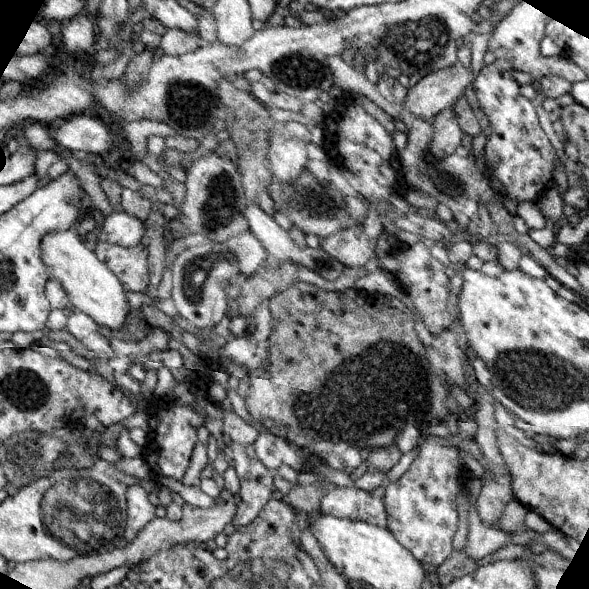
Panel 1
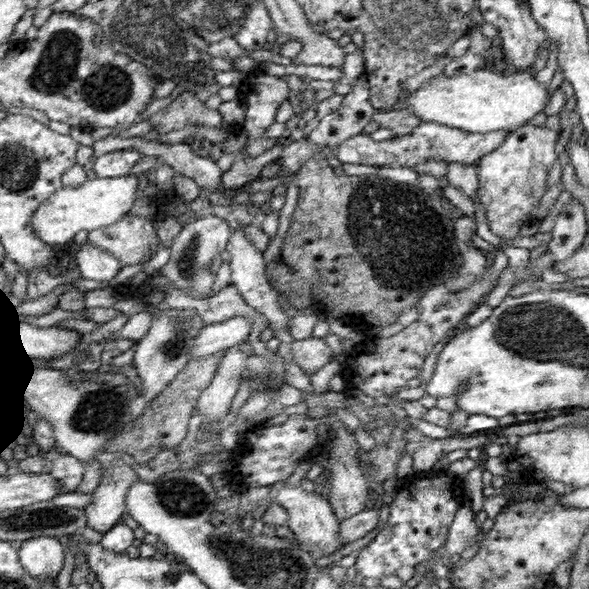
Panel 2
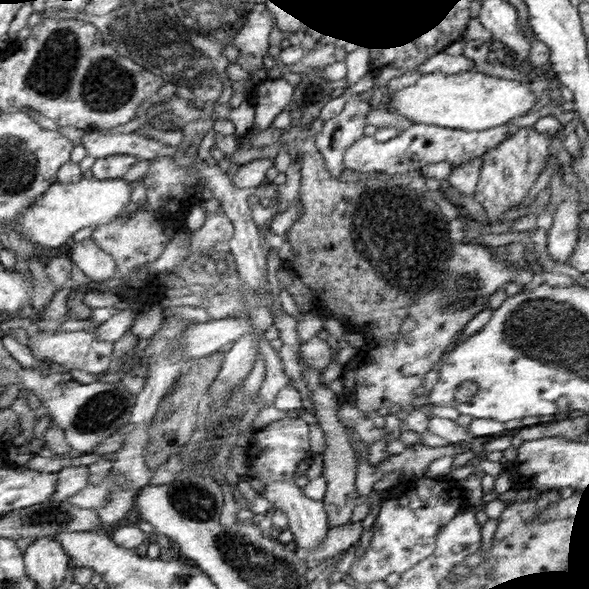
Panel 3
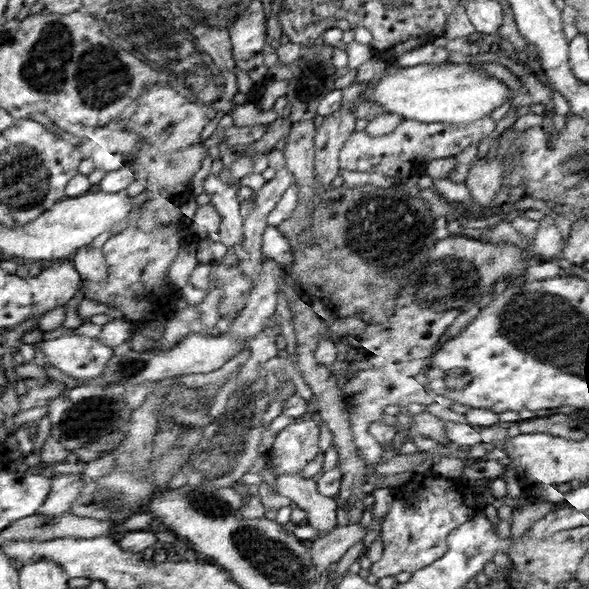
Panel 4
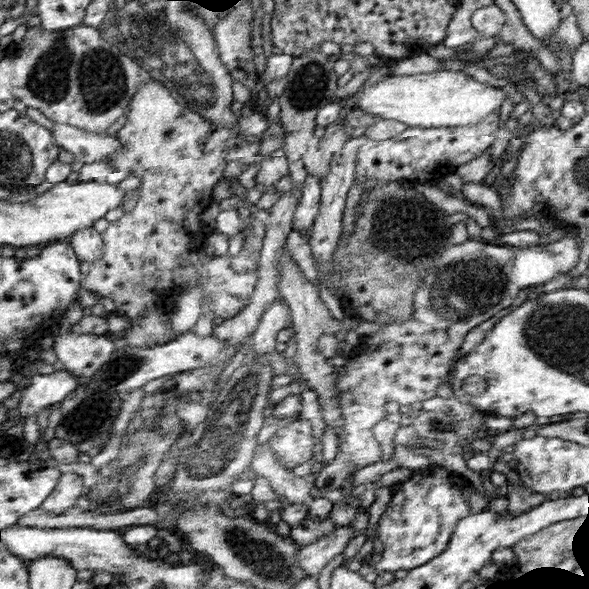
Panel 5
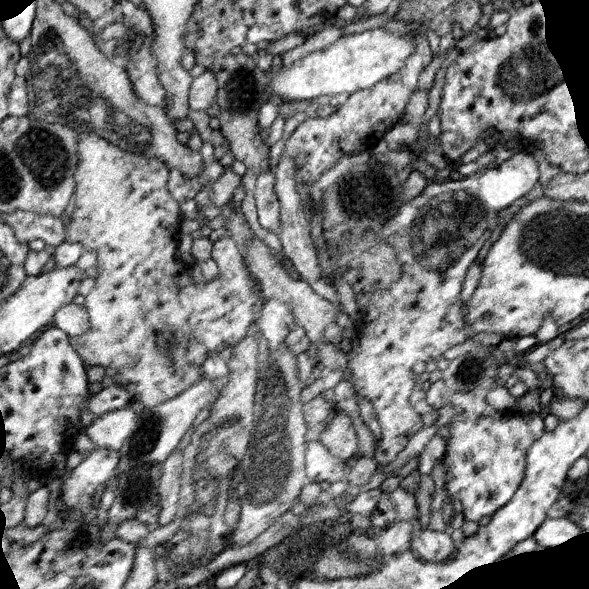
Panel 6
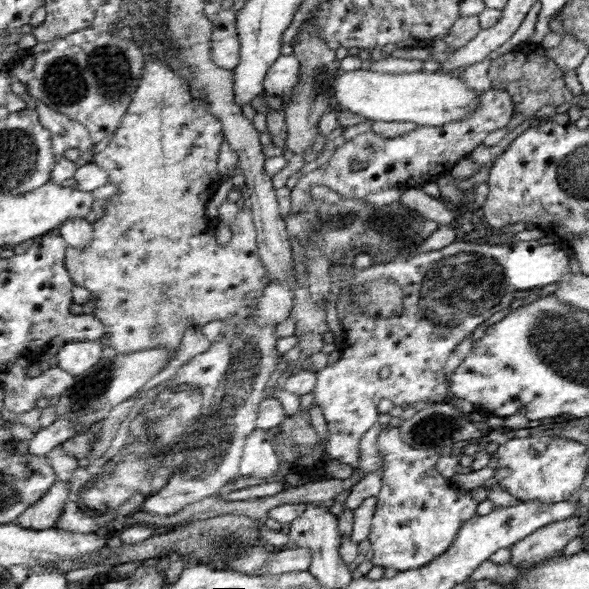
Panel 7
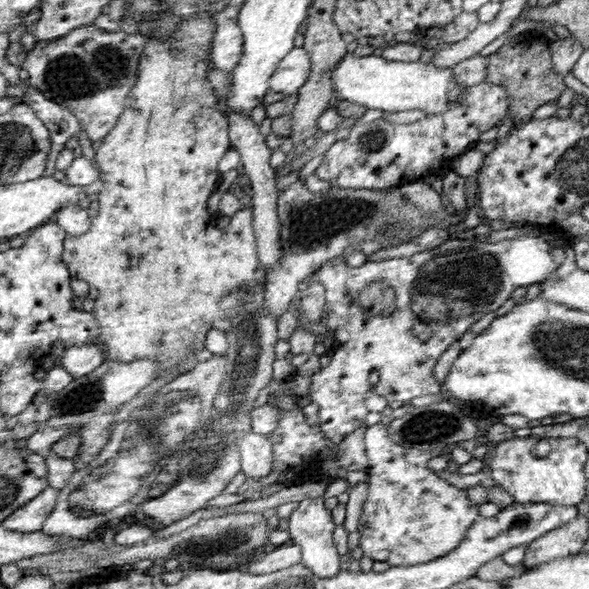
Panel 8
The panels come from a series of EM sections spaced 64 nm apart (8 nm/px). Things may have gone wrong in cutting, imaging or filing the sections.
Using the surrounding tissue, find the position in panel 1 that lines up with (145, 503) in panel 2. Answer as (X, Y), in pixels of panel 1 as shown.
(270, 47)

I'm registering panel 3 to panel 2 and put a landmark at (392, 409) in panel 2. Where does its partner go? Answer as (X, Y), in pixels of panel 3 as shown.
(391, 418)

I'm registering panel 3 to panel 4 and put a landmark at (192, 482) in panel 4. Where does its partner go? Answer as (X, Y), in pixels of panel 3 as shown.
(180, 479)

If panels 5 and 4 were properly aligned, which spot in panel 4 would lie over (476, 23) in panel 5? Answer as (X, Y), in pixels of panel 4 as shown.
(472, 18)

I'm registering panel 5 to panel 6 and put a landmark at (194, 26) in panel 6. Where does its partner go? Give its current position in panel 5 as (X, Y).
(289, 8)

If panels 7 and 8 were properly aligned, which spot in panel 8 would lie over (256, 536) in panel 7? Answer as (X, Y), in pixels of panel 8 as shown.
(256, 535)

